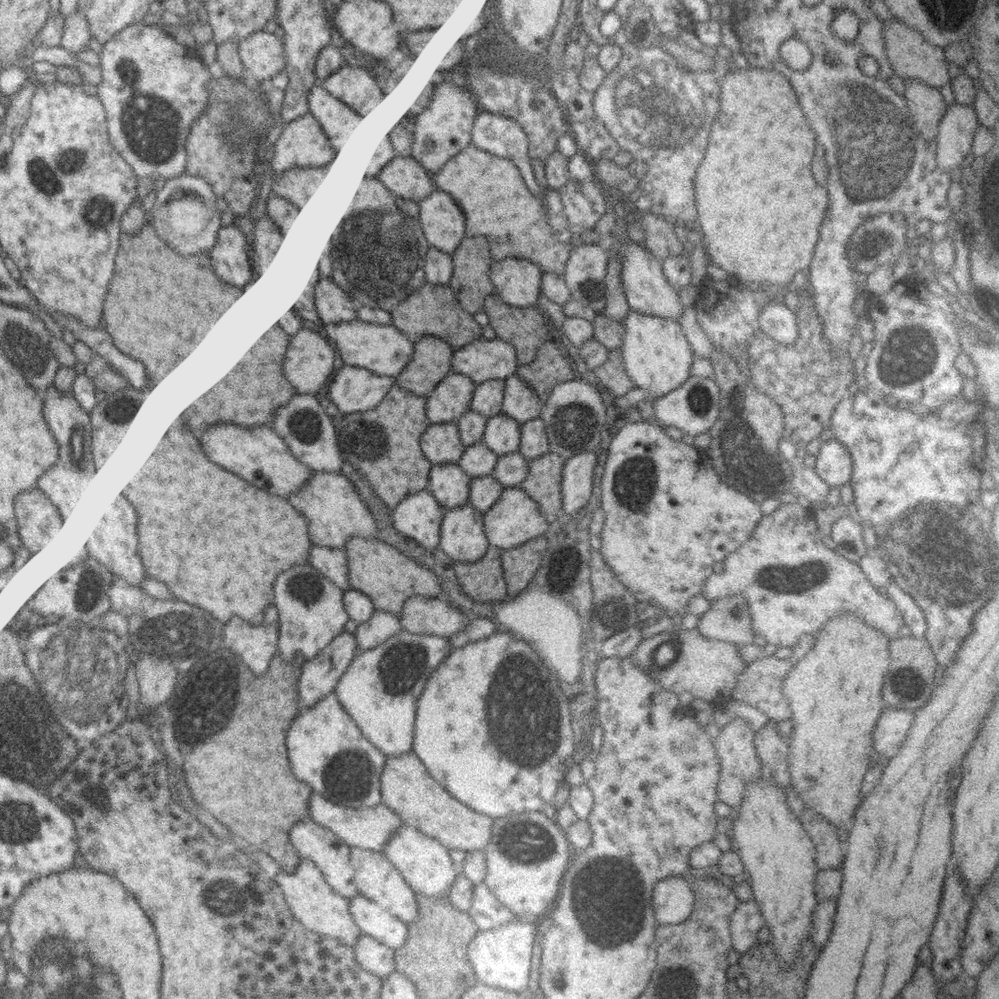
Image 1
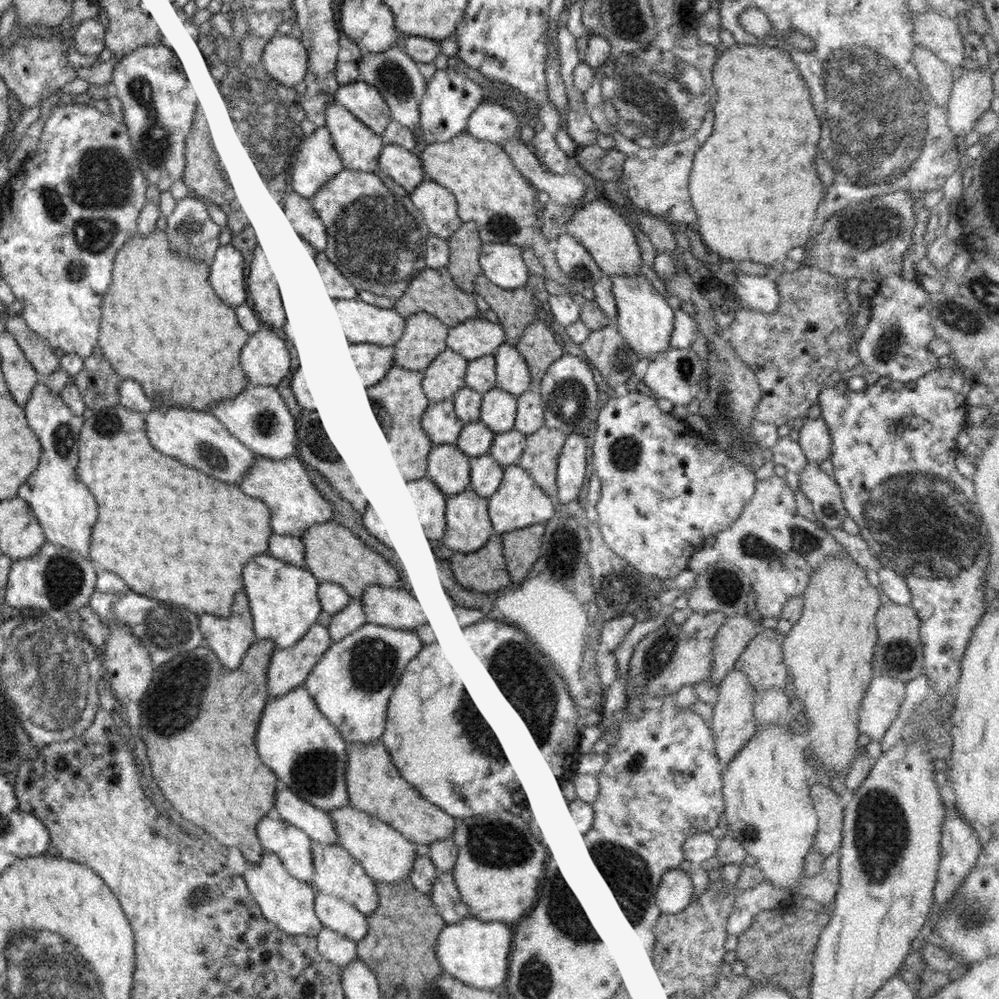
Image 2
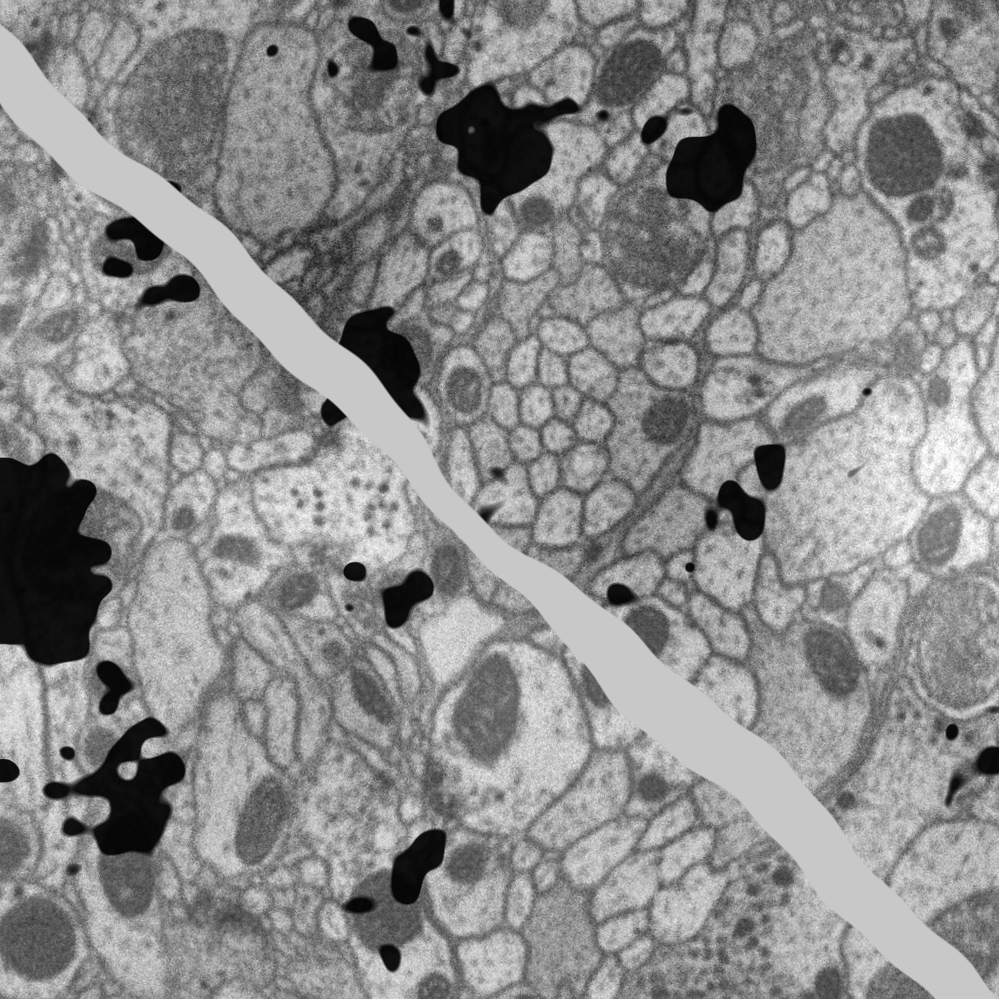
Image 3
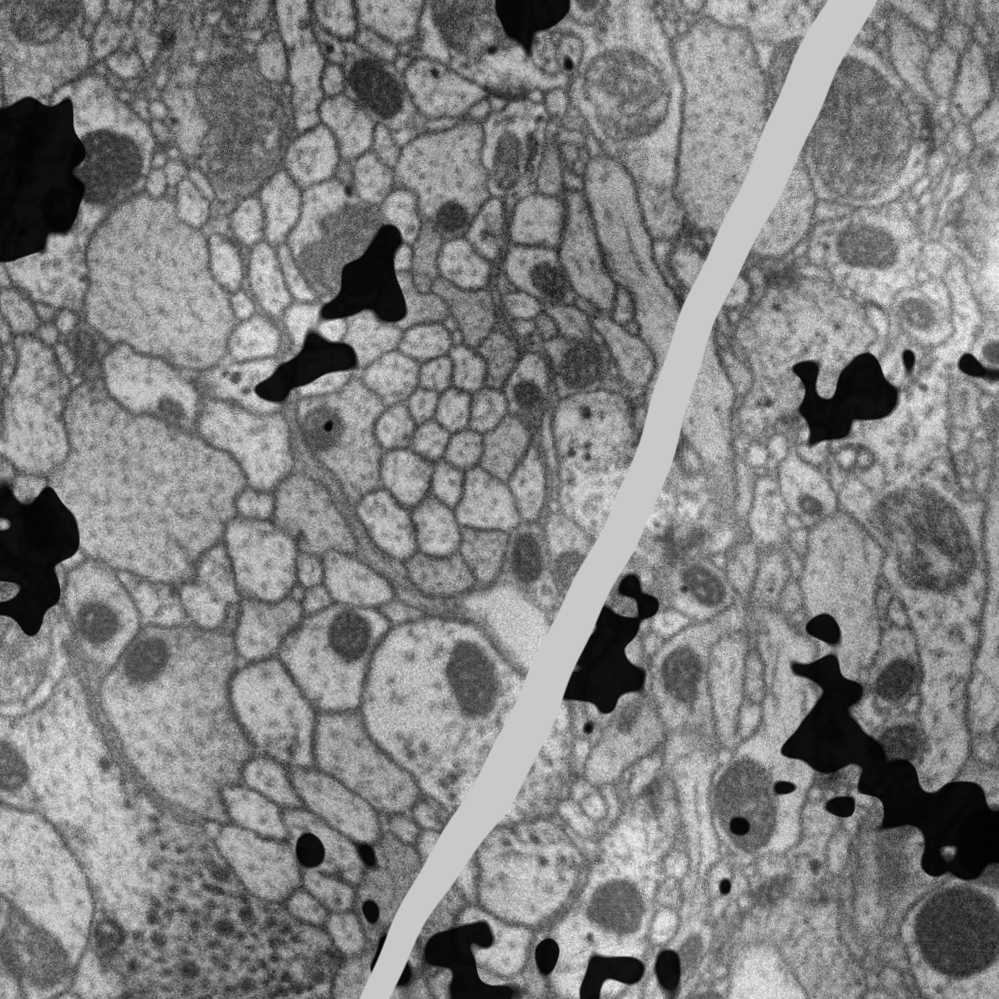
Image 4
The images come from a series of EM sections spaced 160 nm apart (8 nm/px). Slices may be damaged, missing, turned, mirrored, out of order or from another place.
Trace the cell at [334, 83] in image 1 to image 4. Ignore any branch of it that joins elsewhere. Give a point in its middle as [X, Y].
[355, 132]

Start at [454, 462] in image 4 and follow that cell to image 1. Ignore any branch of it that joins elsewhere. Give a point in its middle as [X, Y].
[511, 469]

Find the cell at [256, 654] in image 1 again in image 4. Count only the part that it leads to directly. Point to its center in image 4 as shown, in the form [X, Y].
[206, 599]

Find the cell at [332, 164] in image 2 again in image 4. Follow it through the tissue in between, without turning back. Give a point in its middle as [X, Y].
[282, 199]

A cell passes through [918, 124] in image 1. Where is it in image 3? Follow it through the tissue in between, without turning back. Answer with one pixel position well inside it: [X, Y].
[123, 39]

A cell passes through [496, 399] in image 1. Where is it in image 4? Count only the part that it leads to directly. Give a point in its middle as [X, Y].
[436, 374]

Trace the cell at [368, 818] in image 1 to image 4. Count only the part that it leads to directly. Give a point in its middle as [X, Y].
[266, 775]

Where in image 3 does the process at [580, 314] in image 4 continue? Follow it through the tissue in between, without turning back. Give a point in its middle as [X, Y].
[437, 293]

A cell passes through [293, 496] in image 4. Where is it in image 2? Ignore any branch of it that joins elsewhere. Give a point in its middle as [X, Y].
[335, 555]

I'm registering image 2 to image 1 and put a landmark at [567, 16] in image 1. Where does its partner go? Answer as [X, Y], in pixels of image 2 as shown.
[561, 8]

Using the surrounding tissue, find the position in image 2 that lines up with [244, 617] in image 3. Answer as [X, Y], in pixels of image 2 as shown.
[765, 601]

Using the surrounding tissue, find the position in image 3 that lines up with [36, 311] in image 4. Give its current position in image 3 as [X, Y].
[965, 299]

